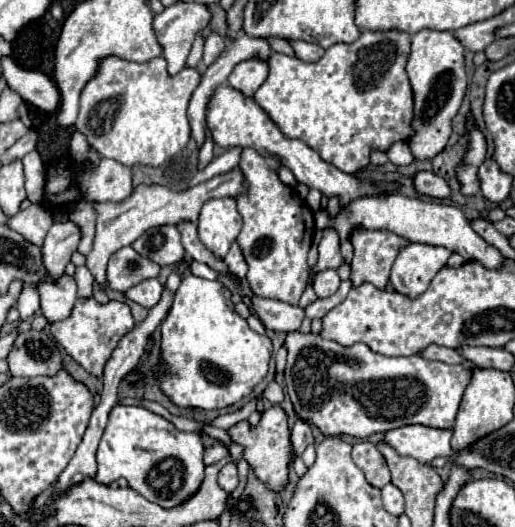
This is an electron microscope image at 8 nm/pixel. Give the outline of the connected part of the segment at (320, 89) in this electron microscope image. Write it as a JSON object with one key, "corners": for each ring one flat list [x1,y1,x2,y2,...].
{"corners":[[362,31,360,37,350,45,336,43,328,47,322,59,316,63,306,63,284,53,272,53,272,59,268,61,270,75,254,93,254,99,286,137,304,141,326,163,354,175,370,163,372,151,388,151,394,143,408,141,414,135,414,97,406,73,408,55,410,33,406,31]]}

